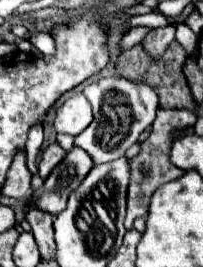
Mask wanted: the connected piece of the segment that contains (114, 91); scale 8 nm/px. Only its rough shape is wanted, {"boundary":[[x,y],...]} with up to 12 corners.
{"boundary":[[123,76],[86,85],[95,118],[75,146],[95,166],[153,124],[159,98]]}

